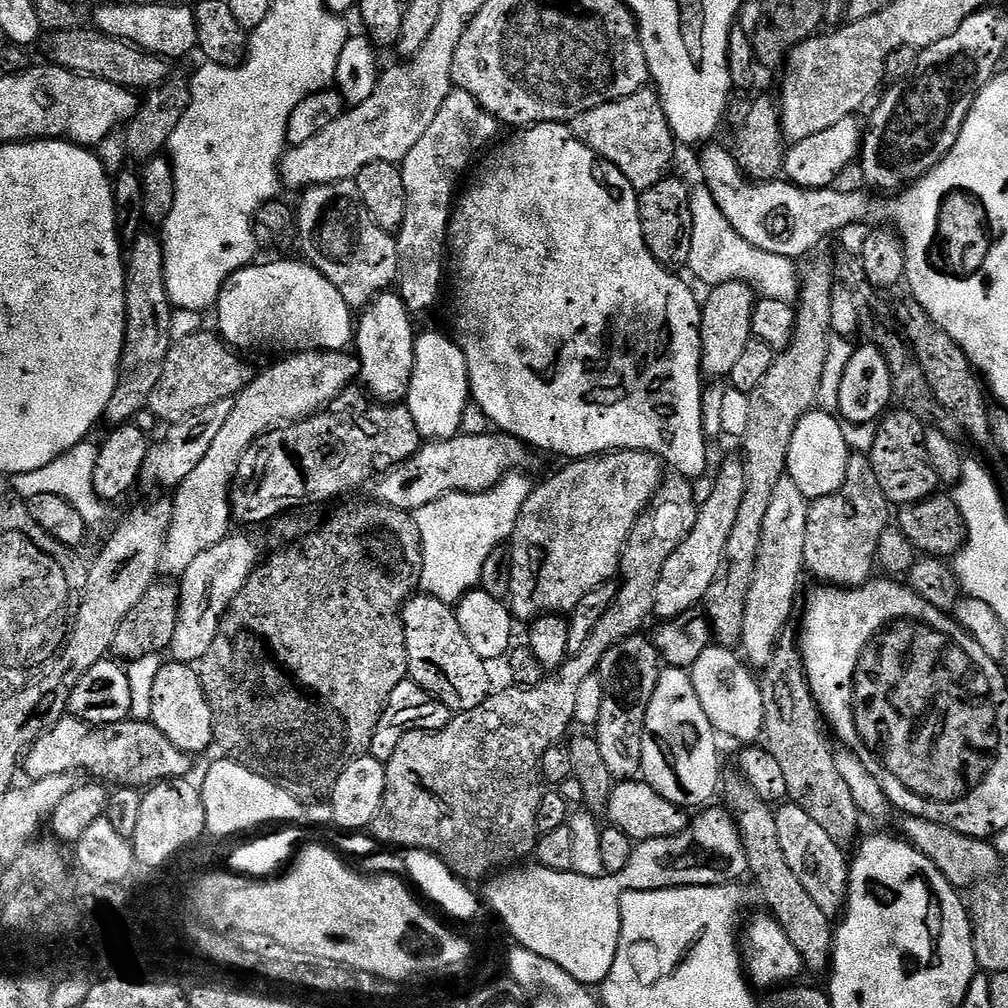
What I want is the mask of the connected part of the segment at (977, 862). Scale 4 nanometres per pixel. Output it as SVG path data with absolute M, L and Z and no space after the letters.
M905 815L900 824L903 839L913 844L958 890L971 889L972 885L981 880L991 880L1001 871L1002 857L996 849L995 843L988 840L979 840L966 834L958 834L938 822L930 822L921 816Z

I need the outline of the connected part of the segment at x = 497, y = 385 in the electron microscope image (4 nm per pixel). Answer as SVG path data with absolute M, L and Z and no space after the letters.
M567 123L536 124L515 134L517 136L510 137L505 144L497 143L481 162L480 169L471 173L472 185L459 193L452 217L448 219L450 284L452 280L450 332L468 363L471 399L501 433L515 436L533 449L536 447L556 456L568 456L564 458L599 456L601 452L613 450L649 452L659 456L675 475L699 481L699 476L708 468L710 447L710 441L702 430L705 385L700 384L701 301L696 301L695 294L676 277L679 275L675 271L660 264L650 254L642 234L637 189L610 161L602 160L593 148L587 148L577 140Z

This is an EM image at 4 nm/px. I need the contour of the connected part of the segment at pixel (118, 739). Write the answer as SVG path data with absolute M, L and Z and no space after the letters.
M65 714L53 728L32 743L22 761L22 772L28 775L29 781L93 772L96 775L93 777L117 780L115 783L120 786L151 786L162 780L187 777L192 764L193 757L174 746L162 730L147 720L129 718L113 724L91 724Z

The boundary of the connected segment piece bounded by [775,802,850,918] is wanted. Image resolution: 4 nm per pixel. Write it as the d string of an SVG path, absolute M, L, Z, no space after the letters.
M784 802L775 809L778 826L778 842L782 846L782 854L786 854L786 862L790 862L790 870L802 882L806 894L814 898L815 904L830 918L836 918L844 911L844 901L848 899L848 866L849 857L844 857L842 844L830 838L806 810L796 804Z

